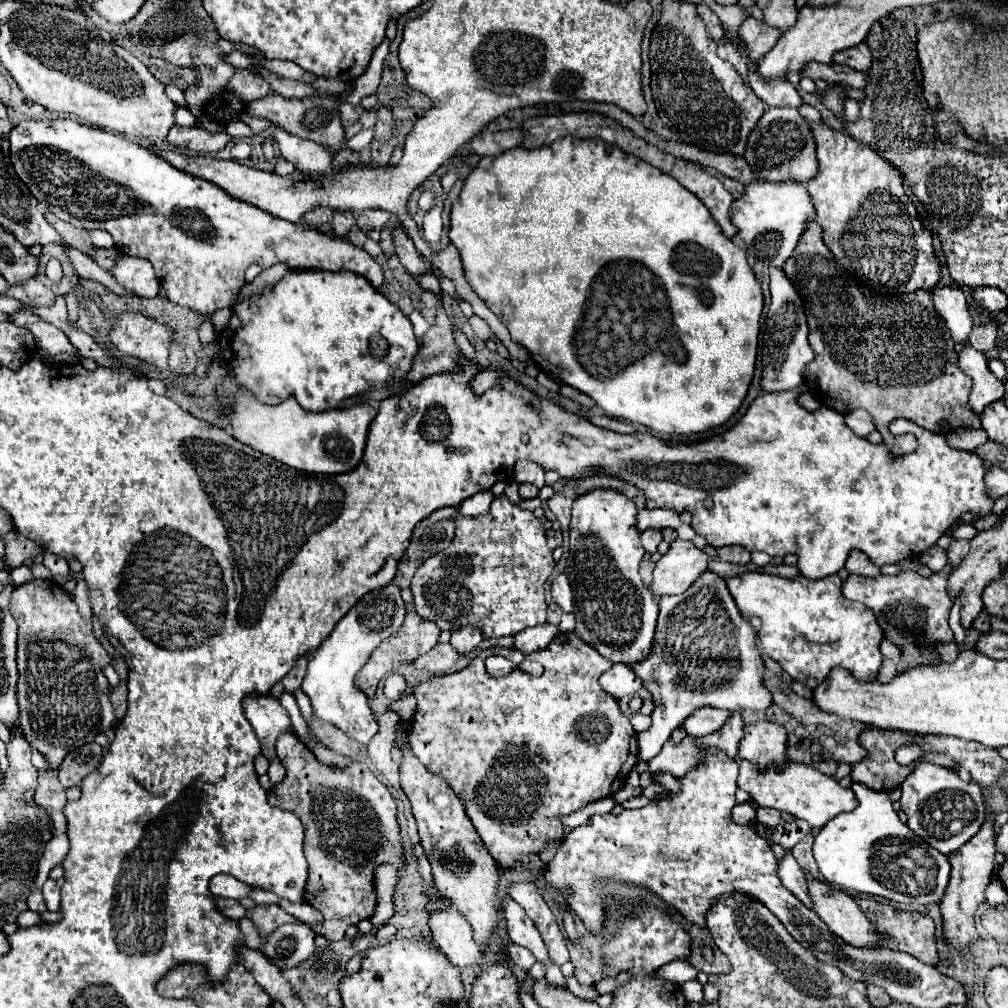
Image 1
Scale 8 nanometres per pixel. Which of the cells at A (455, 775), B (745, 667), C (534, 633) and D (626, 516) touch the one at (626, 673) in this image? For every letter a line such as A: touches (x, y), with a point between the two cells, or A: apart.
A: touches (601, 684)
B: touches (636, 674)
C: apart
D: touches (621, 663)

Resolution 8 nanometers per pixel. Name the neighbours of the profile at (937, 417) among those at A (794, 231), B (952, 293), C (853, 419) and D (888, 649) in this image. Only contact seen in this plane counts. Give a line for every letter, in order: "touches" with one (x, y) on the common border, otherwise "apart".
A: touches (798, 241)
B: touches (941, 318)
C: touches (867, 411)
D: apart

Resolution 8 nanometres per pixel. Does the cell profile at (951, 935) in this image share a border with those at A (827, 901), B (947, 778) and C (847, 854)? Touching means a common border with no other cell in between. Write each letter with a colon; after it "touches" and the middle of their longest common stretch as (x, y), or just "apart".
A: apart
B: touches (972, 837)
C: touches (949, 878)

